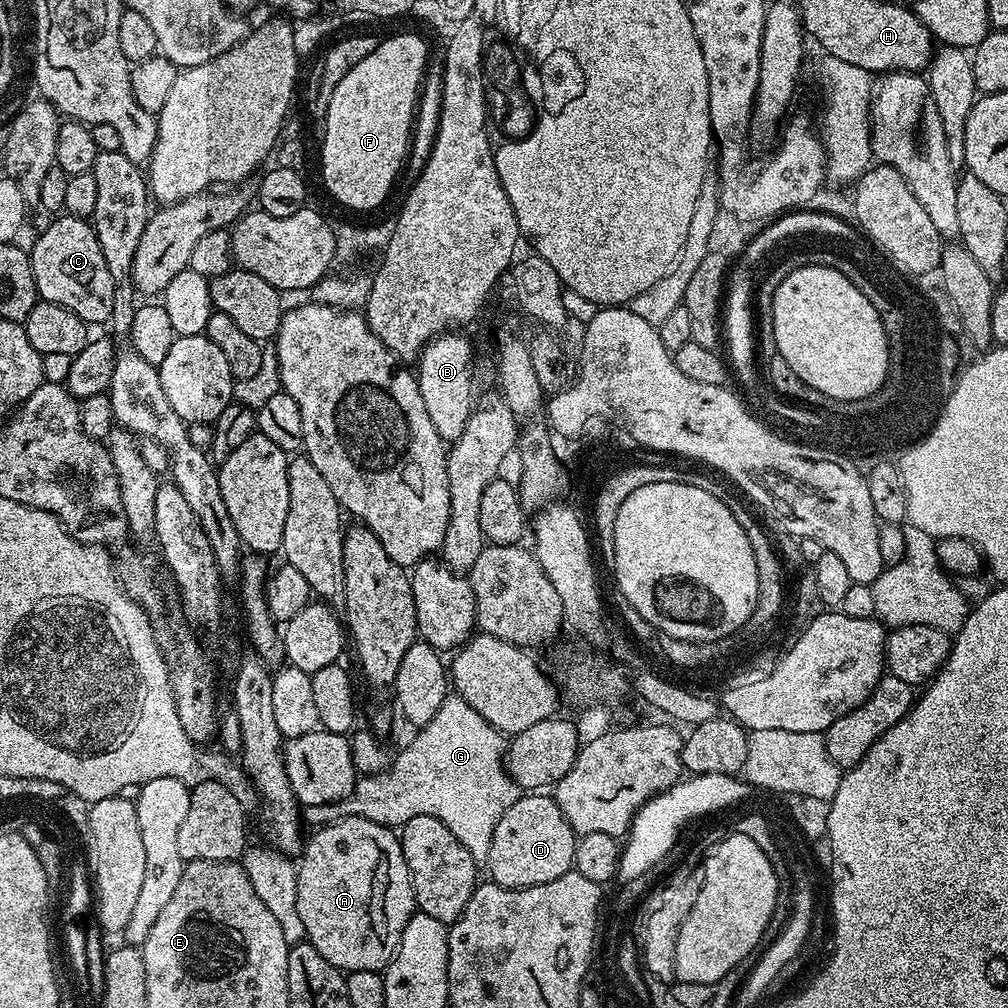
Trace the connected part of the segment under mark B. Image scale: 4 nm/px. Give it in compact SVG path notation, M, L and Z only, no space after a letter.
M445 334L443 336L437 336L435 340L430 341L428 345L424 347L424 351L420 353L418 357L418 365L420 364L420 372L418 368L418 375L416 381L420 387L420 393L422 394L422 402L426 406L426 410L430 414L430 422L434 422L434 430L438 430L438 434L445 442L451 442L462 438L462 430L466 430L466 422L472 416L474 411L474 403L472 404L472 344L464 336L452 336L456 334Z

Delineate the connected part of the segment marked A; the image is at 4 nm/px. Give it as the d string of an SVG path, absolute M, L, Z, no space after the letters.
M348 816L344 820L336 820L333 824L325 824L317 827L313 836L307 837L302 849L302 855L298 860L297 874L297 902L299 917L305 927L307 943L312 944L335 968L343 970L345 973L357 972L358 970L374 970L380 972L388 967L392 957L396 955L396 948L402 938L402 930L406 930L406 922L410 922L413 912L417 911L416 895L414 886L410 878L410 870L406 866L406 858L402 854L399 835L391 827L383 824L375 824L361 816Z

